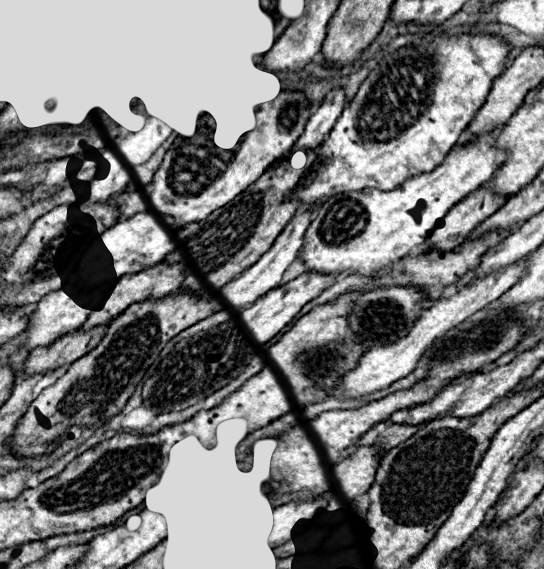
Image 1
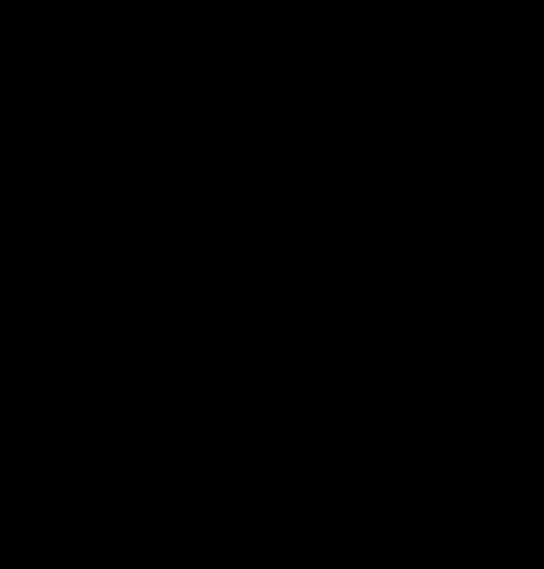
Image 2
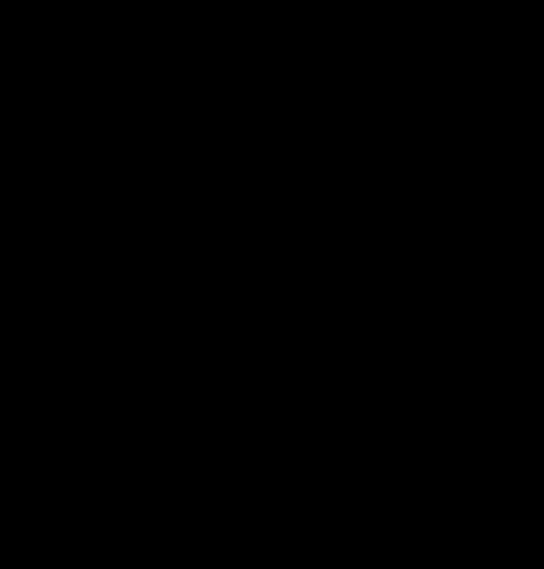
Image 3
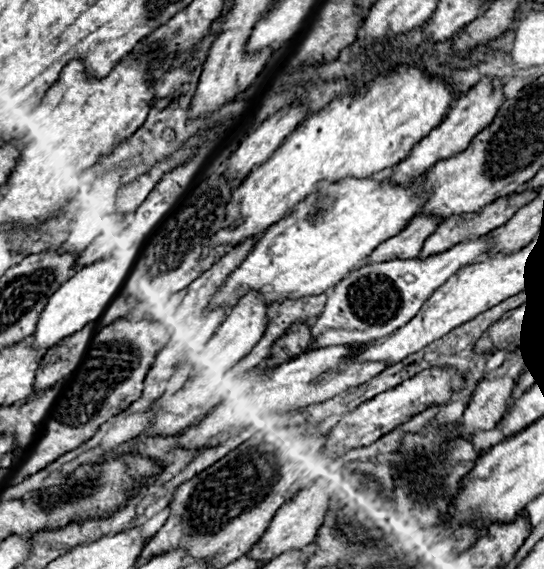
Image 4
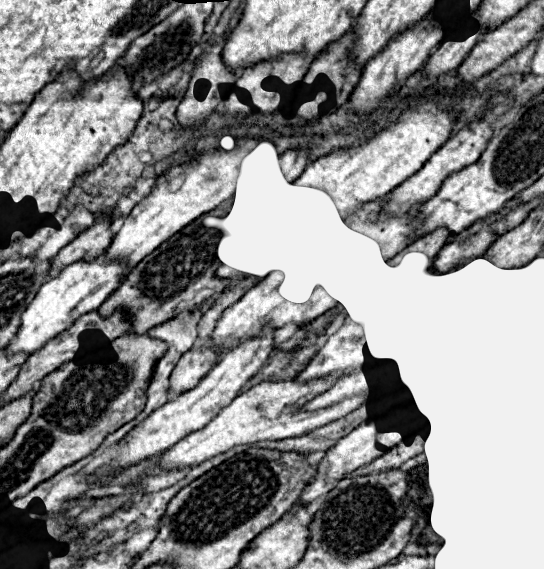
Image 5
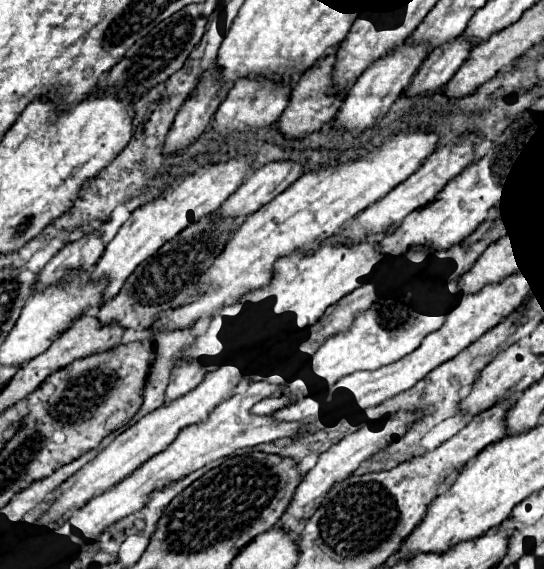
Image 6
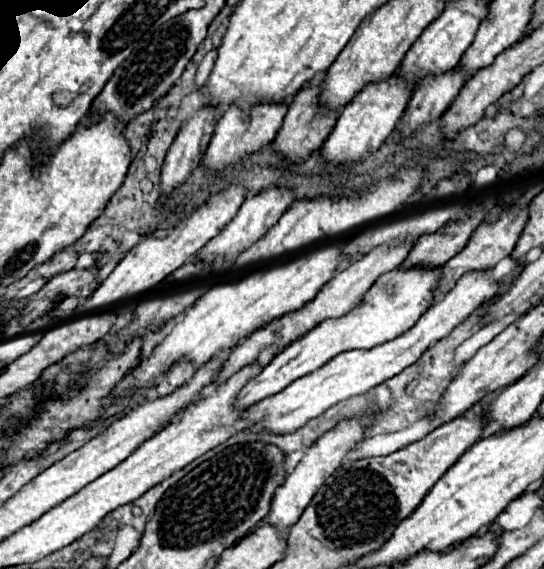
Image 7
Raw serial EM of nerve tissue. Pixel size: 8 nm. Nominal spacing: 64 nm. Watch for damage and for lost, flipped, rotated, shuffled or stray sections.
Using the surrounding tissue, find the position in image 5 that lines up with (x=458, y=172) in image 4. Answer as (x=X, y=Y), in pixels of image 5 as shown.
(x=476, y=174)

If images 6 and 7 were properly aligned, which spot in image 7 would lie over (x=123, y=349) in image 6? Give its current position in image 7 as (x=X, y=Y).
(x=119, y=333)

